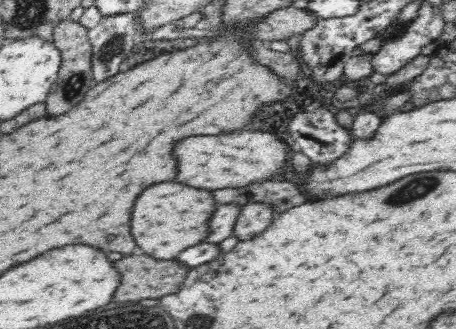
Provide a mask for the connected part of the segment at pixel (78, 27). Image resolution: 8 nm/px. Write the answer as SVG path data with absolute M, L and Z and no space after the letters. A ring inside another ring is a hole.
M71 18L63 19L53 30L53 43L61 51L61 66L58 72L57 82L53 90L49 92L51 96L47 98L47 108L51 114L63 114L77 102L81 102L87 94L87 90L93 86L92 62L93 51L89 43L88 28L80 21Z

